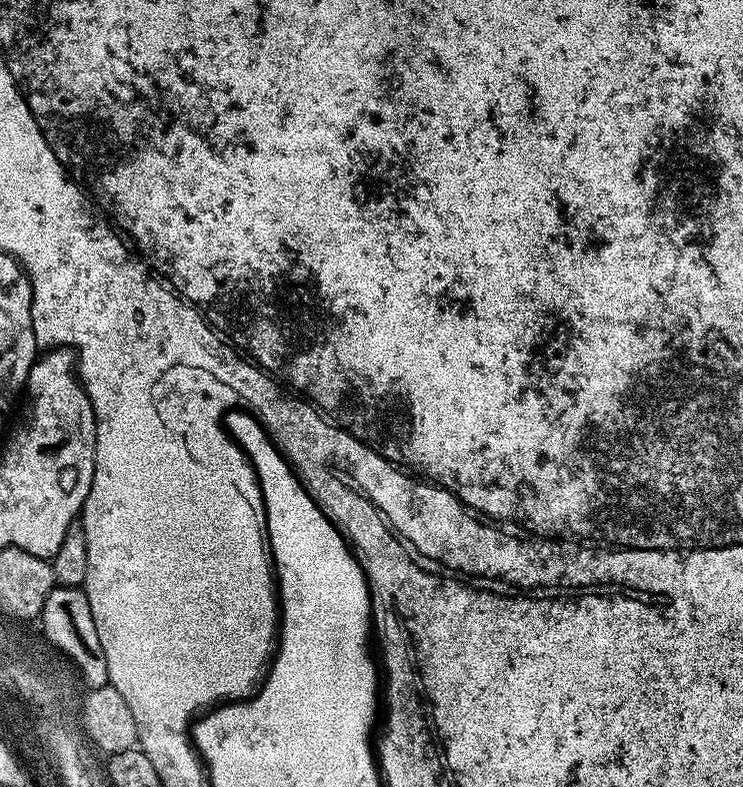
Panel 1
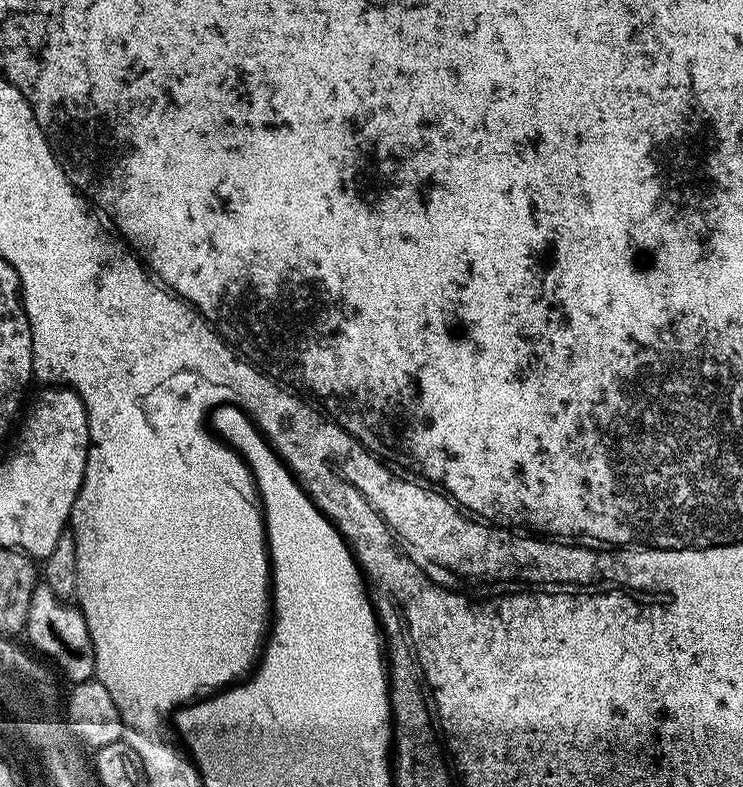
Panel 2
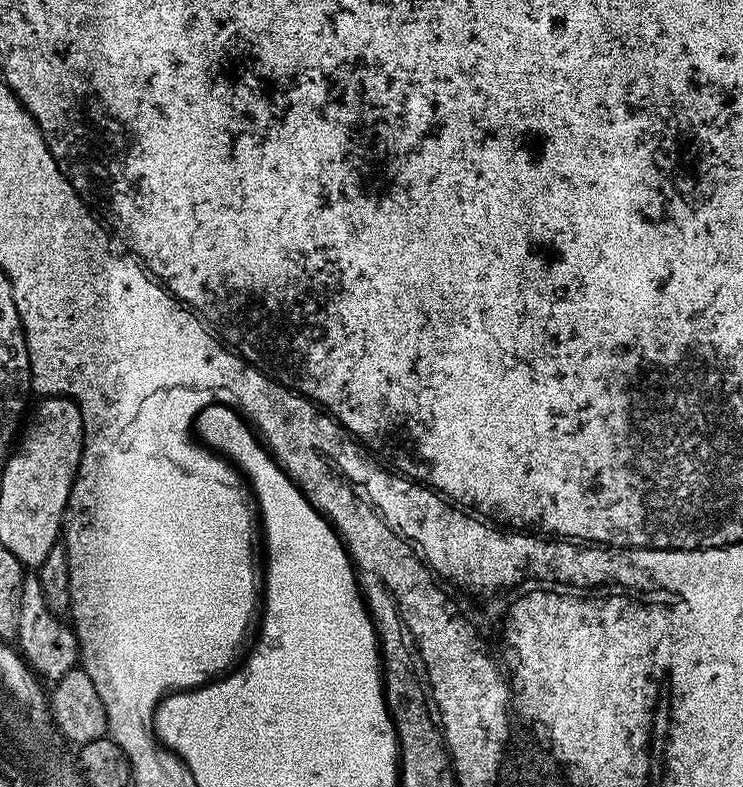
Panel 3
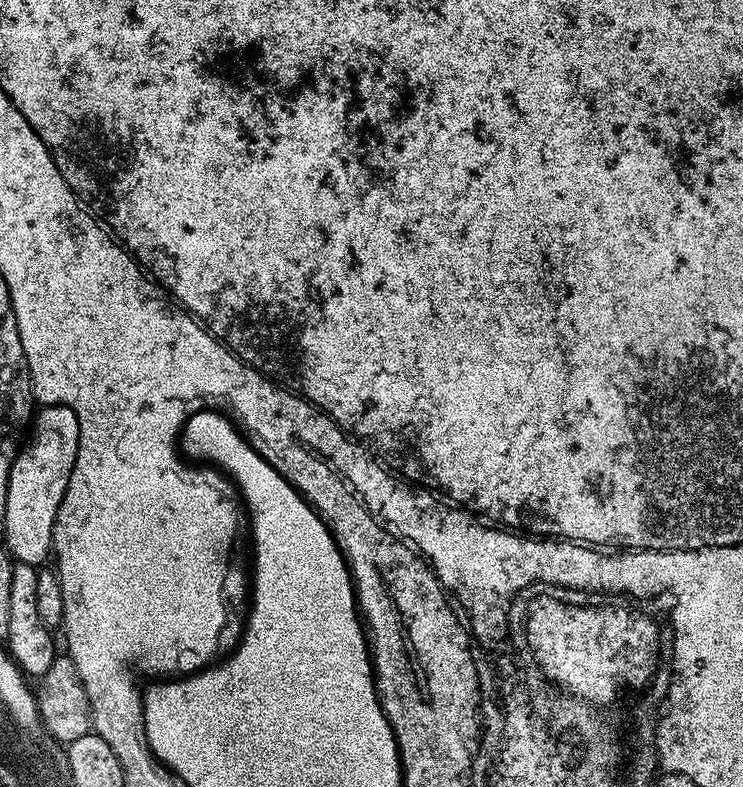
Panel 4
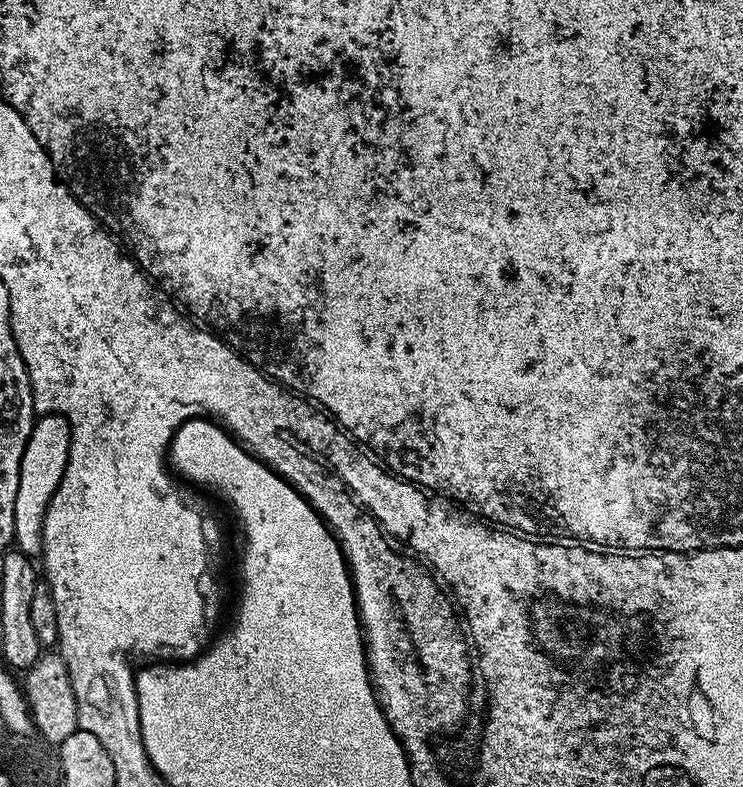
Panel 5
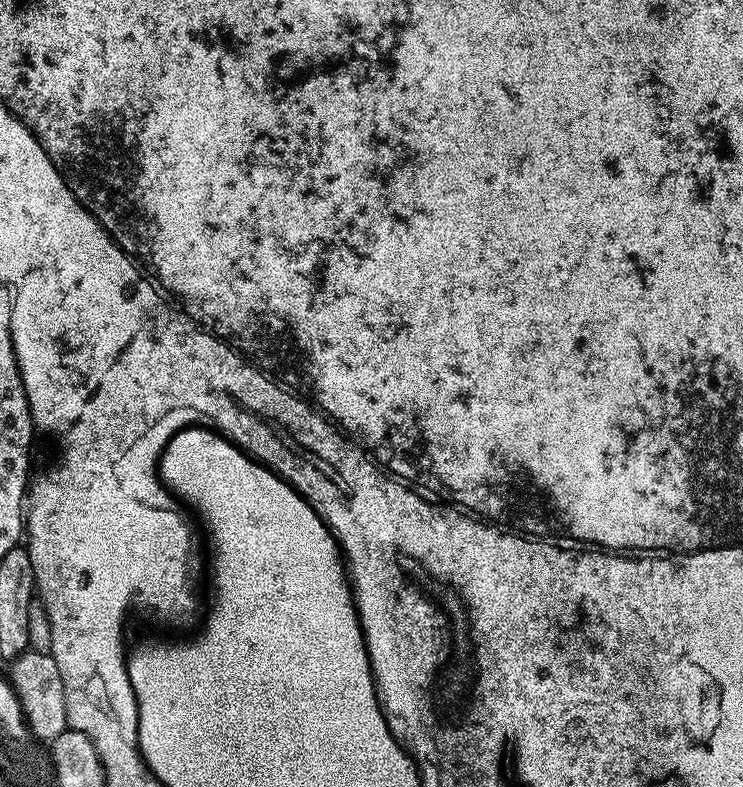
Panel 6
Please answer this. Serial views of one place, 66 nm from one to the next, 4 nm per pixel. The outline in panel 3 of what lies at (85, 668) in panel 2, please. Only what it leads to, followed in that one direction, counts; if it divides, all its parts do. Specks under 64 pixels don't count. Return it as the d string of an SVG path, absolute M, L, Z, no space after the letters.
M36 574L25 575L24 584L20 587L20 605L18 606L18 630L16 631L15 643L18 645L18 652L24 662L32 669L37 677L46 679L49 682L60 680L70 669L77 667L80 659L80 644L76 641L76 634L67 623L64 624L59 615L51 612L50 607L42 594L42 586L39 585L39 578Z

